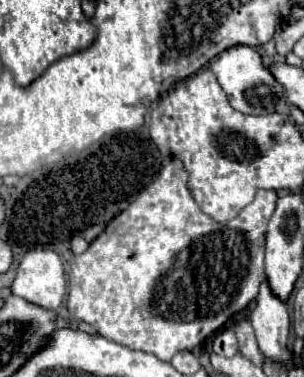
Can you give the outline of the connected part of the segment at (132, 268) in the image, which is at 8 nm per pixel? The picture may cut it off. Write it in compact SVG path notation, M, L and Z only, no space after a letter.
M172 159L162 171L160 175L137 195L127 209L124 209L120 215L116 215L106 229L102 231L102 235L98 235L86 253L76 255L72 259L72 267L70 267L70 293L68 293L68 311L72 313L74 319L84 321L88 325L92 325L98 335L102 335L108 341L120 343L124 347L130 349L138 349L138 351L148 351L154 353L158 359L162 361L170 361L178 351L192 351L196 345L200 345L208 335L212 335L214 331L218 331L224 323L228 323L228 319L232 319L234 315L238 315L240 311L244 311L258 295L258 287L264 279L264 237L266 237L266 225L276 209L276 191L258 191L256 199L246 205L240 215L236 215L232 221L226 223L218 223L212 217L208 217L206 213L200 211L200 207L194 203L190 191L186 189L186 169L182 167L182 163L178 163L178 159Z

